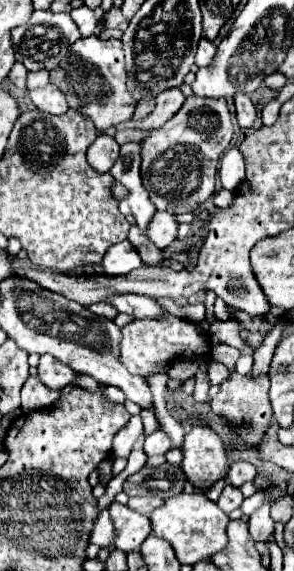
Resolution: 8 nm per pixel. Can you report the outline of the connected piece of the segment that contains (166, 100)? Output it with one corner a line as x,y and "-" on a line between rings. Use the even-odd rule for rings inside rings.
169,88
169,90
161,92
155,100
157,100
155,110
143,122
135,122
131,119
118,124
116,126
117,129
149,130
149,128
157,128
157,126
161,126
165,120
169,120
181,108
181,104
185,102
185,96
183,96
183,92
179,88

